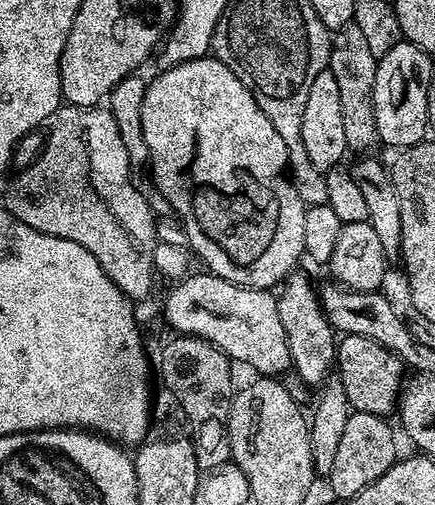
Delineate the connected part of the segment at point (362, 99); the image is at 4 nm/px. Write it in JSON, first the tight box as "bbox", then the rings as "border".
{"bbox":[328,22,379,153],"border":[[[354,22],[344,29],[333,32],[330,45],[330,61],[328,69],[332,77],[336,77],[336,86],[340,89],[340,110],[344,116],[344,137],[347,148],[351,152],[366,153],[373,143],[379,142],[376,129],[376,113],[374,112],[374,86],[376,85],[376,69],[378,59],[372,57],[366,39]]]}

